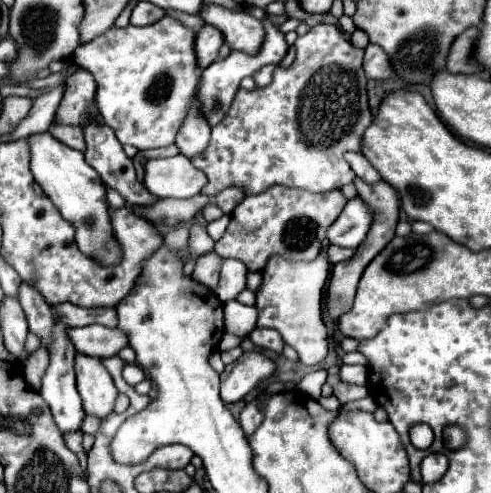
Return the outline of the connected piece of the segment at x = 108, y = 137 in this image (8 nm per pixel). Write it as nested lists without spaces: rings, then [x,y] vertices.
[[[96,120],[84,128],[84,138],[86,138],[86,152],[84,152],[86,162],[100,174],[102,182],[108,188],[114,188],[116,192],[120,192],[128,206],[150,206],[150,204],[154,204],[154,196],[144,188],[144,184],[138,182],[136,172],[134,172],[134,164],[124,154],[122,144],[118,142],[118,138],[114,136],[110,126],[106,126],[102,120]]]

